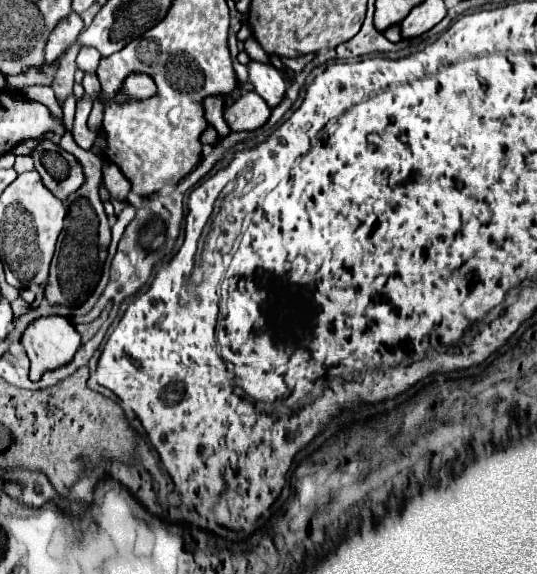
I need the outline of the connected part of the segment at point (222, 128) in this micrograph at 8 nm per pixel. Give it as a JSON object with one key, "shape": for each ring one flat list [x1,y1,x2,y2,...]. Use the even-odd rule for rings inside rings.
{"shape":[[230,93,230,95,210,95,210,97,204,99,204,115,206,115,208,123,212,123,216,127,216,131,218,131,220,137,224,137,224,135,230,133,228,125,222,119,222,109,224,109,226,101,232,99,234,95,236,93]]}

